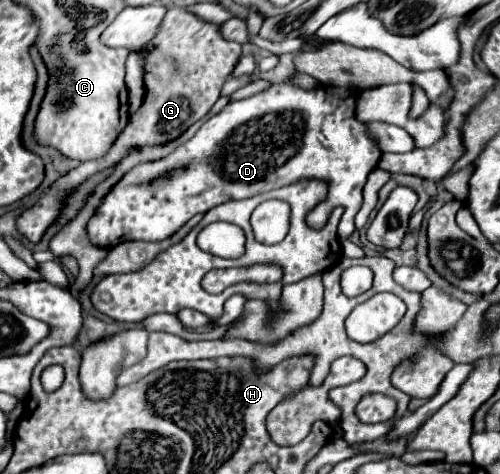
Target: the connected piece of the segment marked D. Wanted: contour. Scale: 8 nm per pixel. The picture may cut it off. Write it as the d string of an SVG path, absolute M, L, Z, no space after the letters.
M280 83L252 97L228 103L218 115L210 117L198 129L198 133L186 143L182 143L176 151L158 161L140 163L134 169L130 169L104 195L96 213L88 219L86 223L88 241L94 247L102 249L118 245L122 239L160 241L178 231L196 213L206 213L212 207L226 203L230 199L246 199L276 187L290 185L304 177L328 181L327 201L320 203L324 215L320 219L320 227L326 223L326 217L334 207L342 206L345 211L339 221L337 235L340 240L347 239L354 231L354 215L362 207L362 187L366 183L366 177L380 159L376 143L372 141L372 137L368 137L364 125L356 119L356 97L358 97L356 93L358 91L340 87L318 87L312 91L304 91L300 87Z

